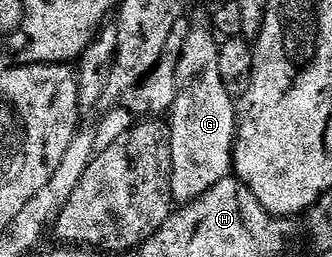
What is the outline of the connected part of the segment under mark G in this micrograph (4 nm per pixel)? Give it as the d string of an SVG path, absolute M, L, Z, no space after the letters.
M191 27L184 38L174 71L174 101L168 113L170 125L170 199L179 205L195 200L208 186L231 175L230 152L234 148L236 100L220 78L218 45L209 27Z

